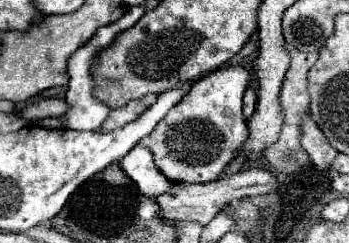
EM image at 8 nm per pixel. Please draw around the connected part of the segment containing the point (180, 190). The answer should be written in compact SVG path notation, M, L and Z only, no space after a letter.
M244 169L234 175L228 175L224 179L212 181L212 183L174 183L166 193L158 195L156 201L160 205L160 215L166 221L198 221L200 225L208 225L210 219L226 205L232 201L238 201L240 197L252 197L252 195L268 195L276 193L280 189L280 183L274 173L268 169Z

